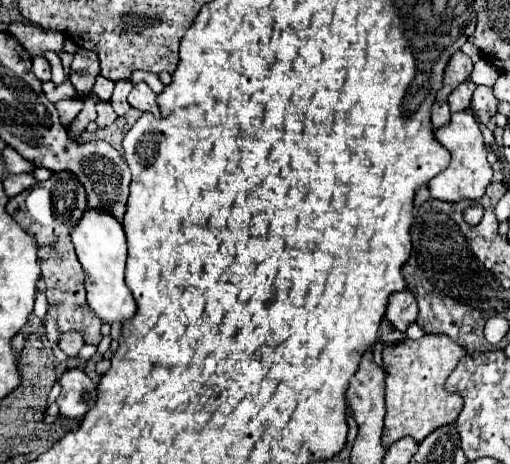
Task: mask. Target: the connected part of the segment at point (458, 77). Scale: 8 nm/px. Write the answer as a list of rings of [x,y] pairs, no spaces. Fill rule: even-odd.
[[[458,50],[448,62],[448,68],[444,74],[444,86],[438,90],[436,100],[446,100],[450,96],[450,92],[454,92],[454,88],[458,88],[458,84],[462,84],[470,78],[472,68],[474,68],[472,60],[464,52]]]

